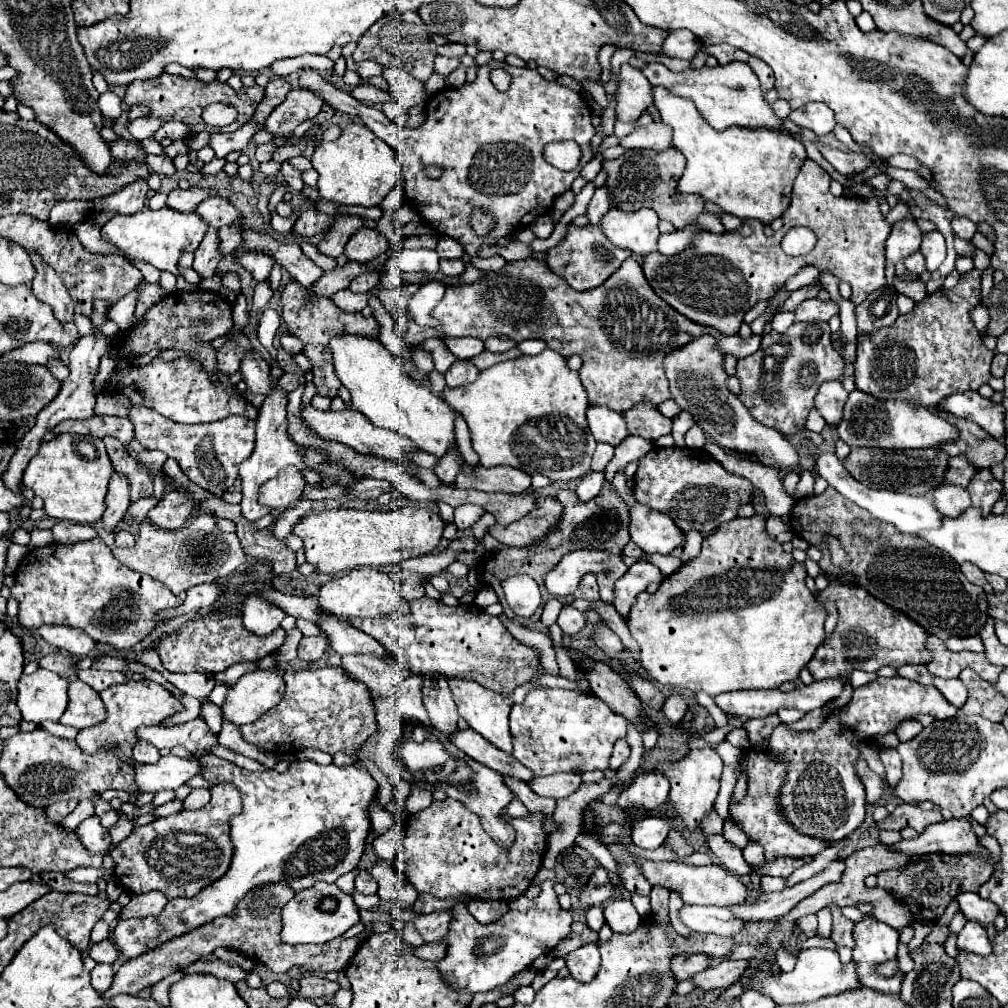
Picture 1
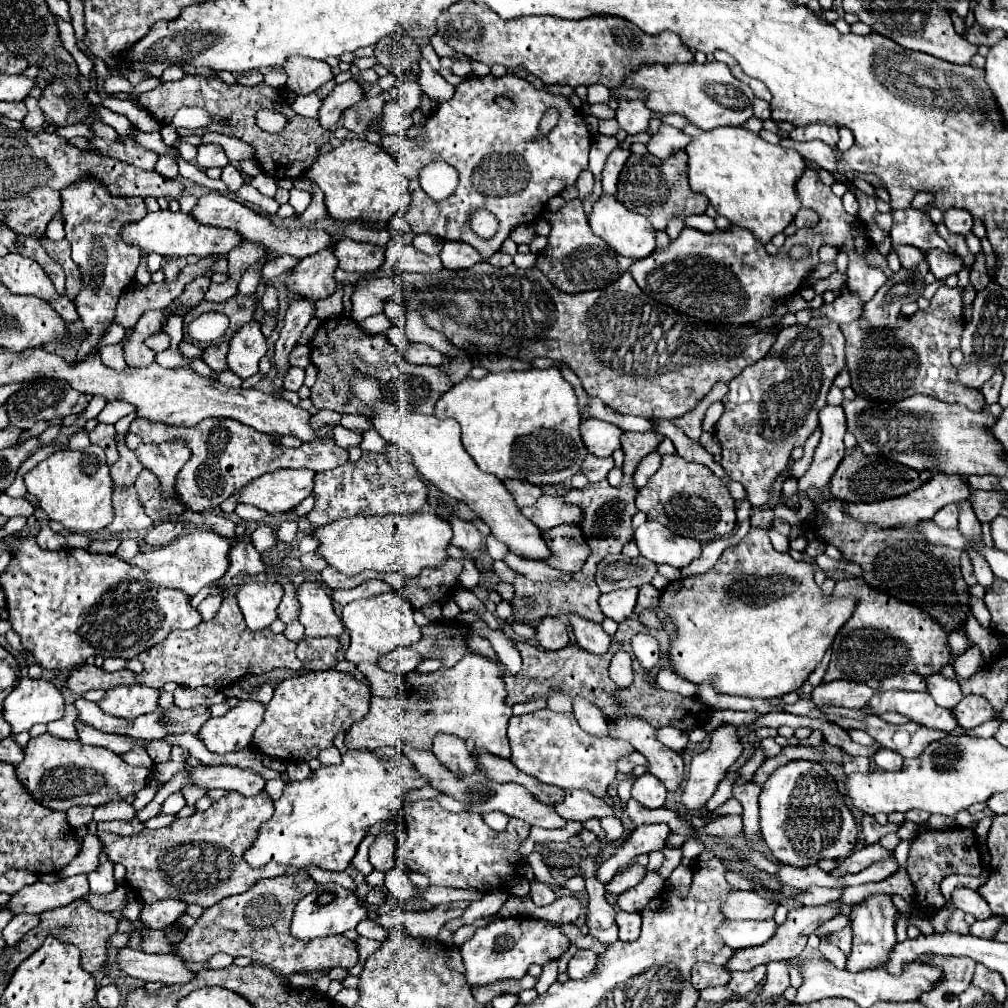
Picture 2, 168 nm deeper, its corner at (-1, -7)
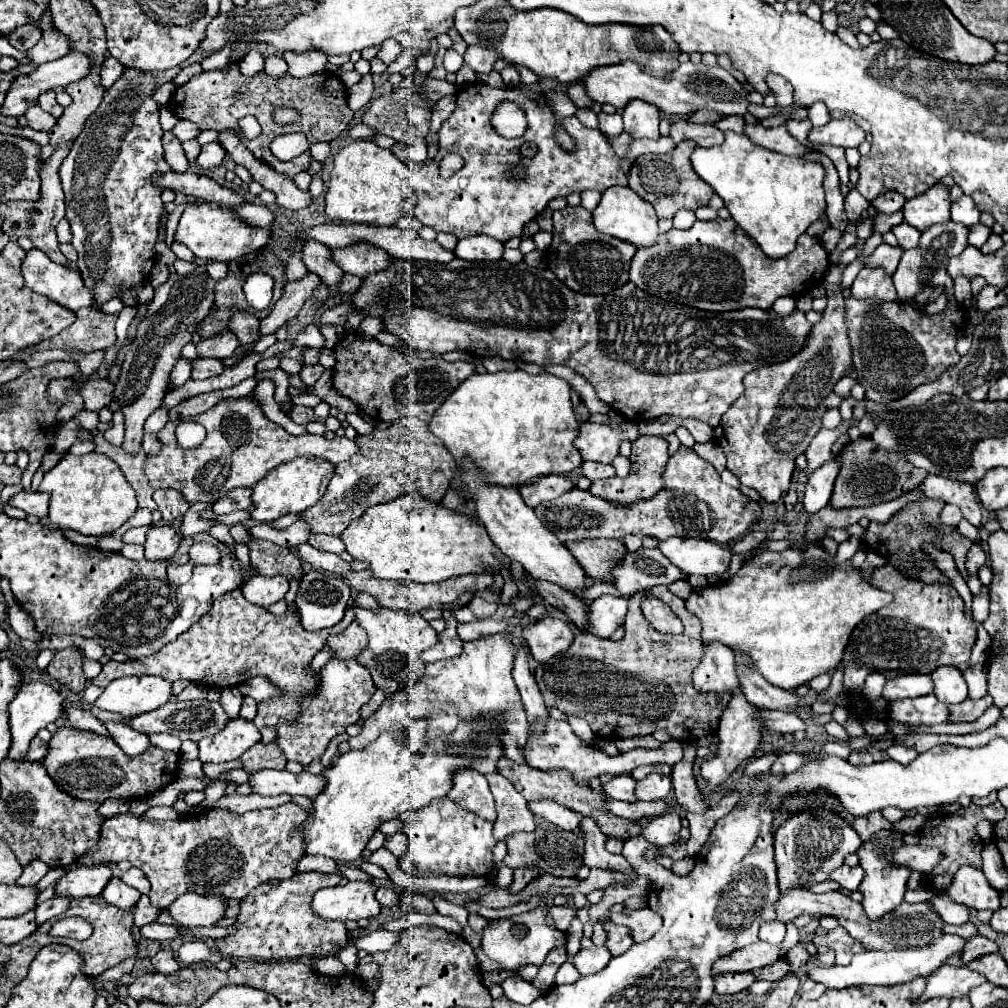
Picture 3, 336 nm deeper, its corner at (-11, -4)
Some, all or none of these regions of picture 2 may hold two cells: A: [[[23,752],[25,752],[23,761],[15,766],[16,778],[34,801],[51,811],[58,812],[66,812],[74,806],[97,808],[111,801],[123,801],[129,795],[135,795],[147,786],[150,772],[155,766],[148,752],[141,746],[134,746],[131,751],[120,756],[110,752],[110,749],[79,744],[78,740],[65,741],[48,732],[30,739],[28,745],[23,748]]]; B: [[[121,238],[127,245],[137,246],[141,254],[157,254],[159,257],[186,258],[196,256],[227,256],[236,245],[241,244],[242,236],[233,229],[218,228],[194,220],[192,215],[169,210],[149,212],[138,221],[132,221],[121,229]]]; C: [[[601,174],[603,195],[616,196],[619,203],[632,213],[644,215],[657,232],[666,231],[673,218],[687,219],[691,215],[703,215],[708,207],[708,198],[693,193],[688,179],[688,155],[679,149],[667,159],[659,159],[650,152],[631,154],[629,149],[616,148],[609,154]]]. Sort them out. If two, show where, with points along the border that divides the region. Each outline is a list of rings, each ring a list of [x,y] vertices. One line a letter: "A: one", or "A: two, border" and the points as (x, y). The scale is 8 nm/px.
A: two, border (122, 756), (128, 764), (151, 769)
B: one
C: two, border (630, 153), (619, 172), (615, 195)

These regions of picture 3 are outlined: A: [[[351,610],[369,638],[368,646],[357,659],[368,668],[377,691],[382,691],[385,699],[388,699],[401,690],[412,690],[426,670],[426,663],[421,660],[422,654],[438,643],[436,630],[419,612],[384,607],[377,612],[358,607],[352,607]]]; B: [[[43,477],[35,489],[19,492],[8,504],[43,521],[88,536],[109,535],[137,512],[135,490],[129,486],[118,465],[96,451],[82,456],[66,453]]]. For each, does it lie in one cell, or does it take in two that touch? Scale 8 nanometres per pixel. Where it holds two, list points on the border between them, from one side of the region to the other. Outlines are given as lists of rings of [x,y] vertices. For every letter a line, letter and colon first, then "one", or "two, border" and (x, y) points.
A: one
B: two, border (35, 489), (45, 492), (49, 497), (46, 519)

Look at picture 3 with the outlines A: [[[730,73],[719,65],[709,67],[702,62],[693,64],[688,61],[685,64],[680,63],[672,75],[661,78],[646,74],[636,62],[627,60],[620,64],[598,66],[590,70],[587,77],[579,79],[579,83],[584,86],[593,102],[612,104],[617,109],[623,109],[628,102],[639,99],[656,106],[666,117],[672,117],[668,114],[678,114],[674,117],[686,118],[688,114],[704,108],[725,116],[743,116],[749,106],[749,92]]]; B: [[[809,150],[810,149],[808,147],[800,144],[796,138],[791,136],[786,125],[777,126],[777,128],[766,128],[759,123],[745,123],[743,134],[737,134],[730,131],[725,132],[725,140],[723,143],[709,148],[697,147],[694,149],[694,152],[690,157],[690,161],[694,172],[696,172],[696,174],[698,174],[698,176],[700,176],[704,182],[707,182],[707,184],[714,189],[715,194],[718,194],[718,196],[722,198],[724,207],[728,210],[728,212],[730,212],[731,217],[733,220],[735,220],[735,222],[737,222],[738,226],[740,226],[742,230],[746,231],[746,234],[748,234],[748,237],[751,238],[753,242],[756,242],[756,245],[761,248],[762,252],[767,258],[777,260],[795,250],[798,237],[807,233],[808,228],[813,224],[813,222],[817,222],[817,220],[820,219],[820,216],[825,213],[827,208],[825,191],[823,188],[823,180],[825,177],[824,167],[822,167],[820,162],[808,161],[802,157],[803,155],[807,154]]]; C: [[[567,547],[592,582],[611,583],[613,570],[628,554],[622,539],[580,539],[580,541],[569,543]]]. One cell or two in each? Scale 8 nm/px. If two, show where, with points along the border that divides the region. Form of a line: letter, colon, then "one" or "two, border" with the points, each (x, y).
A: one
B: two, border (743, 134), (761, 147), (801, 157)
C: one

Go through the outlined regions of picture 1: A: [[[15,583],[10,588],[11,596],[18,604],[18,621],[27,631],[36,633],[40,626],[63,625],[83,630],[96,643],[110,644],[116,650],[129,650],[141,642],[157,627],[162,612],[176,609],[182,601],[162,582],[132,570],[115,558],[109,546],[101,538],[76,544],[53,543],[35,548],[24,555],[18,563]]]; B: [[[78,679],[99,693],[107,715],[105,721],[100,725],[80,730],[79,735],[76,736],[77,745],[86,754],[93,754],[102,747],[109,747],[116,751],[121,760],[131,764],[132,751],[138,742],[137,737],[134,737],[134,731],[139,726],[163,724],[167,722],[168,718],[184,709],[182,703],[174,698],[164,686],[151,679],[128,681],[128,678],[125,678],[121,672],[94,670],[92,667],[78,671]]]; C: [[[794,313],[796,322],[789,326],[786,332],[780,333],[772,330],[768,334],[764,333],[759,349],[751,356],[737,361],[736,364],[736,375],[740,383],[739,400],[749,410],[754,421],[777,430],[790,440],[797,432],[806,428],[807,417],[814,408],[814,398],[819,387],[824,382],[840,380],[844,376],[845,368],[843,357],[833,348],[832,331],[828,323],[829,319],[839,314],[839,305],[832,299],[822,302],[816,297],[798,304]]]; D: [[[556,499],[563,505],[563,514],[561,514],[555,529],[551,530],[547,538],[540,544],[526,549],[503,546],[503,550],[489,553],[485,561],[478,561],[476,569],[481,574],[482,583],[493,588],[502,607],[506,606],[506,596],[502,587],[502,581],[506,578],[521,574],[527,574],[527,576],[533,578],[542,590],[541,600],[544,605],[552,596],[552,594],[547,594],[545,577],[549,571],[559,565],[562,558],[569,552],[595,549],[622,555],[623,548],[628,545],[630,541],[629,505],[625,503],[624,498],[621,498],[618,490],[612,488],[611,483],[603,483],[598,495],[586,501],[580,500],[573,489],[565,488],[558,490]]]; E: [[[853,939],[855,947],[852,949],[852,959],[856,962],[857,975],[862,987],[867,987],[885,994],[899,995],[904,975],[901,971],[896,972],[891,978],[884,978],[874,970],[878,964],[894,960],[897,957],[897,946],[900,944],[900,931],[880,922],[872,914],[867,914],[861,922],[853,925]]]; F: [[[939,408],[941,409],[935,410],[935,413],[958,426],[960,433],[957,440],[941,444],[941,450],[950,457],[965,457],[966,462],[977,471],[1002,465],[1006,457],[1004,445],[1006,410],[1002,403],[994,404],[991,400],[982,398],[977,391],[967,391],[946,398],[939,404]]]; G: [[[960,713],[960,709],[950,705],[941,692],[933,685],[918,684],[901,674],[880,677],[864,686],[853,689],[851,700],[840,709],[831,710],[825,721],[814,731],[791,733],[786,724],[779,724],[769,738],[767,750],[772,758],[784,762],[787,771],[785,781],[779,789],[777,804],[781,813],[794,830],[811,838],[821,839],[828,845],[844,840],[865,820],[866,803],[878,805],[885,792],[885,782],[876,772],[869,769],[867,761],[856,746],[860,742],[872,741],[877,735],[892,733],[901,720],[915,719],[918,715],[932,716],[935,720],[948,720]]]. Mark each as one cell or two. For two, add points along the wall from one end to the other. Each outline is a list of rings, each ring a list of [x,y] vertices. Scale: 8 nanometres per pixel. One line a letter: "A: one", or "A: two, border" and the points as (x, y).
A: one
B: two, border (127, 681), (110, 685), (99, 693)
C: two, border (796, 322), (818, 320), (827, 322)
D: one
E: one
F: two, border (940, 409), (959, 418), (974, 421), (991, 435), (1003, 441)
G: two, border (859, 754), (853, 763), (853, 768), (864, 788), (866, 802)

